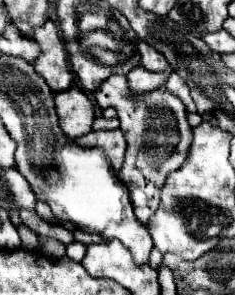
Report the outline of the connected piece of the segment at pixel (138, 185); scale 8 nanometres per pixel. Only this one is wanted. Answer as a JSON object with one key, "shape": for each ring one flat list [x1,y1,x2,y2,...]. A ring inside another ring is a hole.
{"shape":[[110,76,106,78,98,90,94,92,96,102,100,108,116,108,120,130,128,140,126,158,118,172,122,182,126,182,134,213,138,220,148,222,150,216,160,206,160,190,164,186,166,176,176,170,178,164,184,162,186,150,190,148,192,128,186,122,186,108,178,98,166,94,164,90,152,90,150,94,132,94,128,90,124,76],[136,140,136,146,132,144]]}

